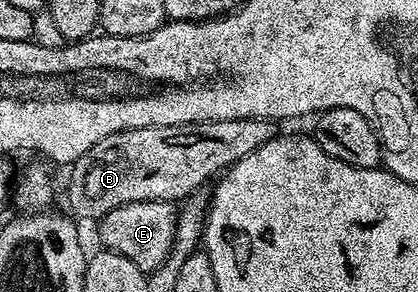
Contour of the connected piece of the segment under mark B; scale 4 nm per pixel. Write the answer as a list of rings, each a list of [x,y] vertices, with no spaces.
[[[244,118],[182,124],[179,128],[133,128],[108,134],[108,138],[100,138],[100,142],[89,148],[69,169],[70,185],[66,188],[69,211],[79,221],[97,222],[121,204],[149,200],[185,201],[197,193],[194,191],[201,184],[219,175],[218,156],[223,165],[229,166],[274,139],[274,128],[275,121]]]

